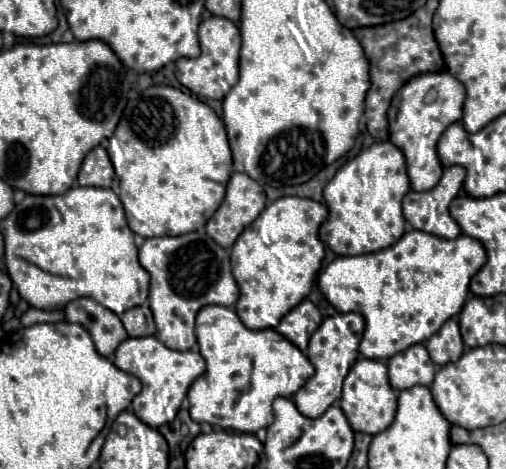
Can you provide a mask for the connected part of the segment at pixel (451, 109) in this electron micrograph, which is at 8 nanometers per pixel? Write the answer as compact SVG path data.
M448 72L420 74L408 80L399 91L401 96L398 120L392 126L390 140L402 150L406 156L407 174L412 184L412 190L424 192L432 190L436 182L440 182L442 164L436 152L436 144L440 134L454 122L462 118L462 104L466 98L464 84Z

